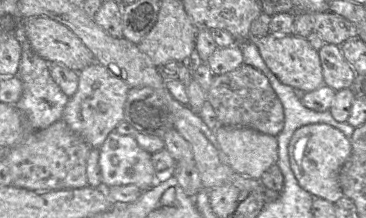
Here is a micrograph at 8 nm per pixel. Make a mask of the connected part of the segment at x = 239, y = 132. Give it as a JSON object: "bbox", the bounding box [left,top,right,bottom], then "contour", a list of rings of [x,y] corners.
{"bbox":[215,126,278,180],"contour":[[[220,126],[215,135],[227,163],[243,176],[259,180],[266,170],[277,163],[278,141],[272,135],[241,126]]]}

